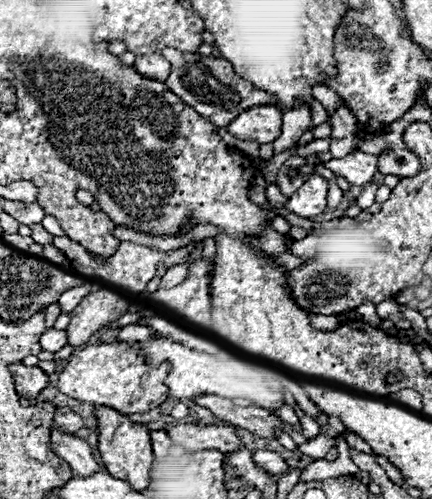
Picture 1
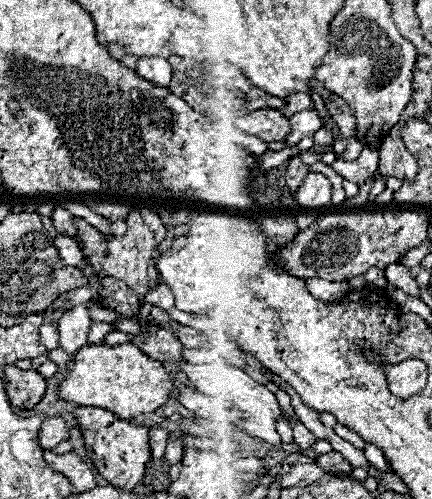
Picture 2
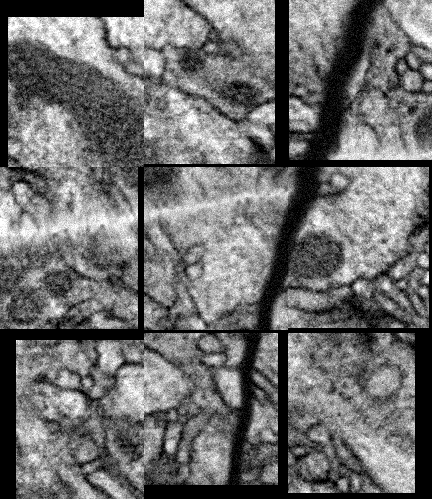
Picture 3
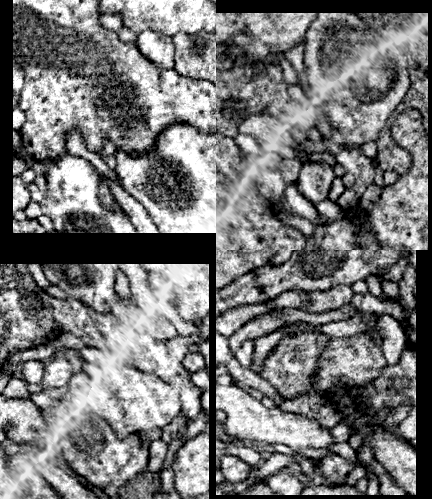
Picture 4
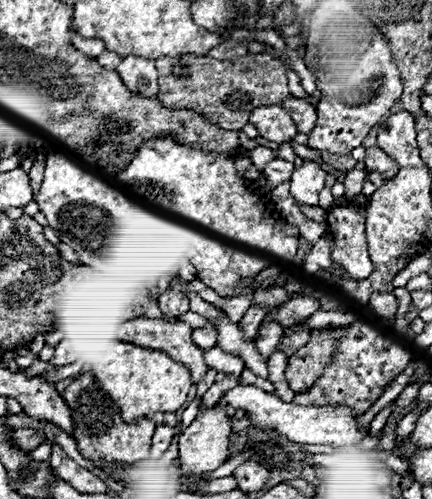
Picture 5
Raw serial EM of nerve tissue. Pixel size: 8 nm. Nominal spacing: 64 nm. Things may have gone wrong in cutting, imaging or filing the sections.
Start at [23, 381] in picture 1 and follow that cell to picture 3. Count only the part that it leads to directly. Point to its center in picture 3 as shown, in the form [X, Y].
[69, 408]

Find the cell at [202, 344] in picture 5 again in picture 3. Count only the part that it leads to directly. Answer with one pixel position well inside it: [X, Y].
[210, 344]

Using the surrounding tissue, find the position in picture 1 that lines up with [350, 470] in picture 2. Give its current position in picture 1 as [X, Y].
[357, 472]

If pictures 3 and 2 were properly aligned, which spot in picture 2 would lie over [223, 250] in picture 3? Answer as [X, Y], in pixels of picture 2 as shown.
[198, 234]

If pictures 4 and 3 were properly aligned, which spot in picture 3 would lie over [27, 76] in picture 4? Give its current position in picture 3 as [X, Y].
[29, 108]

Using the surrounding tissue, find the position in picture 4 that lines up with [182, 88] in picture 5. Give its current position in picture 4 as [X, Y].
[197, 64]

